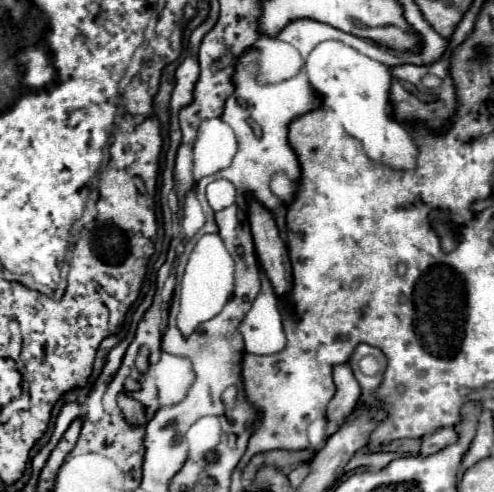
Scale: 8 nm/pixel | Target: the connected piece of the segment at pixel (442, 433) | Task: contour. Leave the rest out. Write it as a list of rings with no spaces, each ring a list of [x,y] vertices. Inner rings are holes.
[[[439,428],[421,440],[421,456],[431,456],[441,448],[453,444],[455,440],[457,440],[457,432],[453,428]]]

